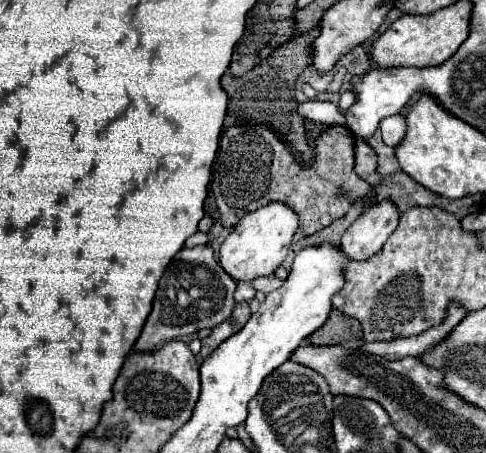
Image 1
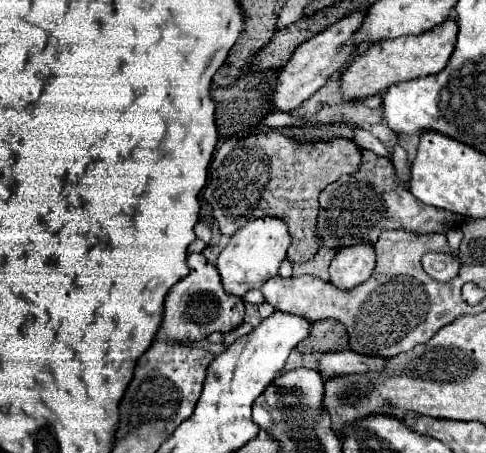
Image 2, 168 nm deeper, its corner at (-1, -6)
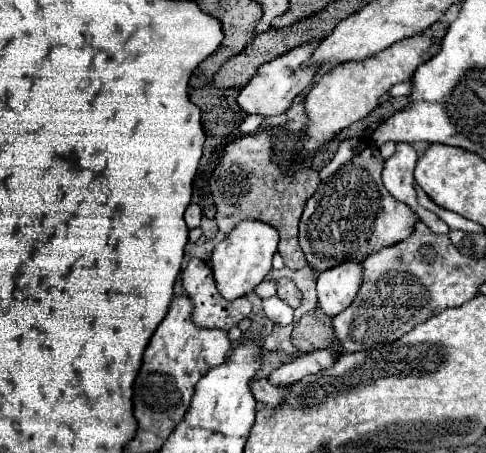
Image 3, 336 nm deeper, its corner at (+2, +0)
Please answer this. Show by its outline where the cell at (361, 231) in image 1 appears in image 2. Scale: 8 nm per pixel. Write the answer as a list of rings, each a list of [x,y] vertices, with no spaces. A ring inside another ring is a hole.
[[[369,244],[343,248],[329,266],[329,282],[341,290],[353,290],[363,284],[375,268],[375,250]]]

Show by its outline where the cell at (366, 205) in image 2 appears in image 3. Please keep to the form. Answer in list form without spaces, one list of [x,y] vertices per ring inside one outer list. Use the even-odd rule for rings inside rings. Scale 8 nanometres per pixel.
[[[368,146],[364,148],[356,158],[352,158],[350,162],[342,164],[338,168],[336,174],[332,174],[330,178],[326,178],[318,190],[308,198],[306,206],[304,206],[304,214],[300,220],[300,246],[306,254],[306,260],[318,270],[326,270],[332,268],[336,264],[342,264],[346,260],[356,260],[362,262],[366,256],[378,252],[384,246],[392,246],[398,244],[402,240],[406,240],[410,236],[410,232],[414,230],[414,224],[420,220],[416,216],[416,212],[406,206],[404,202],[396,200],[380,182],[380,172],[384,166],[384,158],[380,156],[380,150],[376,146]],[[316,202],[326,202],[330,208],[334,208],[334,212],[316,212]]]

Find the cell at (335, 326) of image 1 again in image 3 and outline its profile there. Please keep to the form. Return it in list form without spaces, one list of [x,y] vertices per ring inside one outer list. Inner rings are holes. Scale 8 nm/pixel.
[[[320,308],[304,314],[292,330],[292,342],[302,354],[332,348],[336,342],[332,318],[326,316]]]

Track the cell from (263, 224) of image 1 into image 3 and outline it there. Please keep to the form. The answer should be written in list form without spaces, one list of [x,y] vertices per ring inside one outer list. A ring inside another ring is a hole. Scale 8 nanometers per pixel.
[[[260,220],[238,222],[234,230],[212,252],[212,272],[218,284],[218,292],[226,300],[236,300],[252,292],[254,286],[258,286],[272,270],[272,256],[278,250],[278,240],[280,240],[278,230],[266,222]]]

